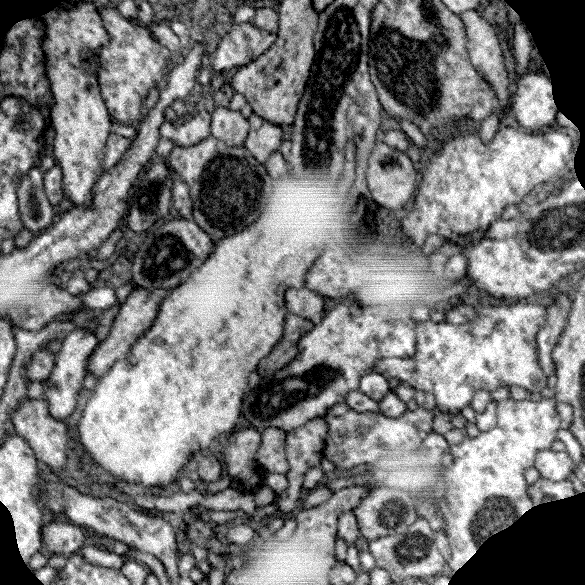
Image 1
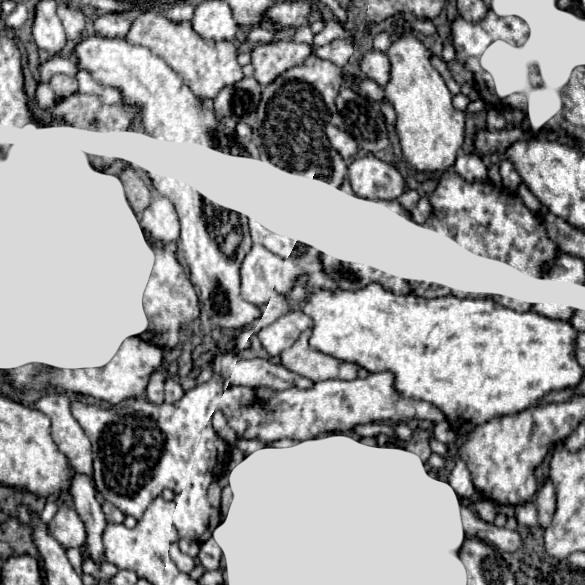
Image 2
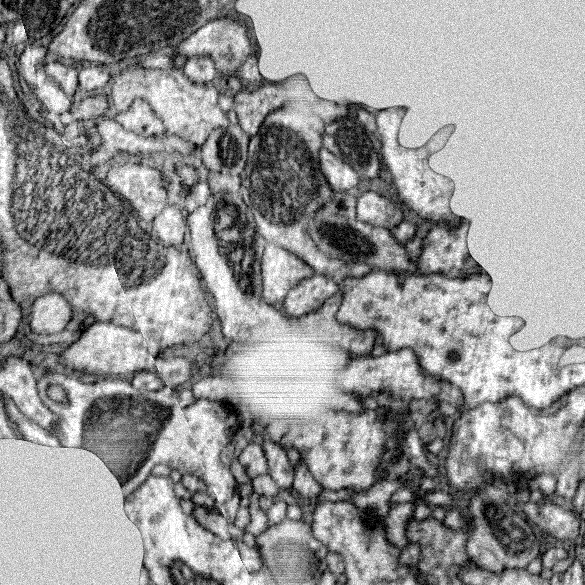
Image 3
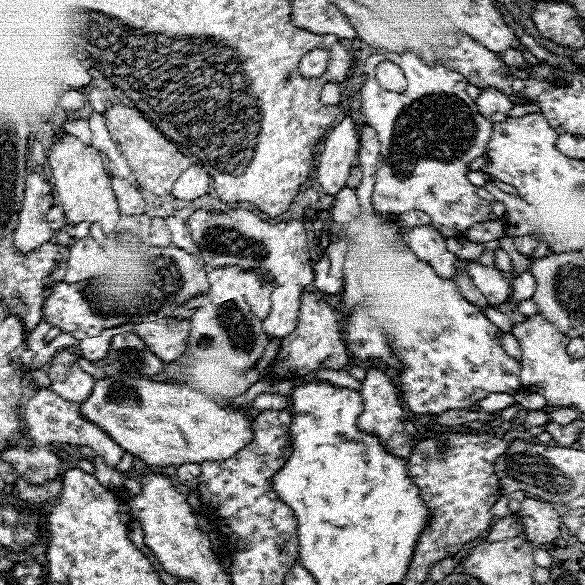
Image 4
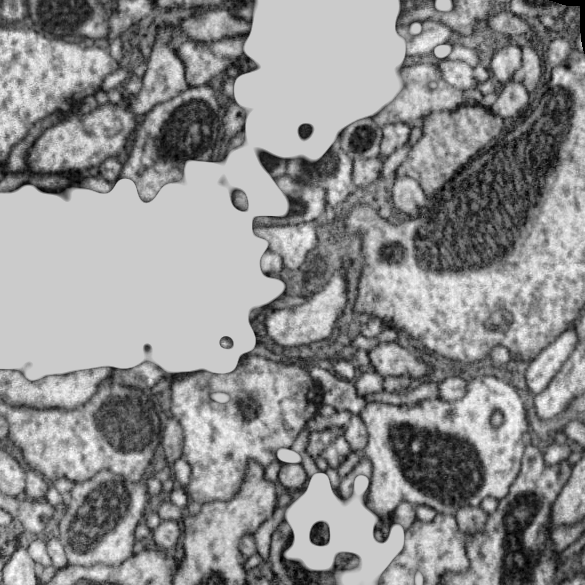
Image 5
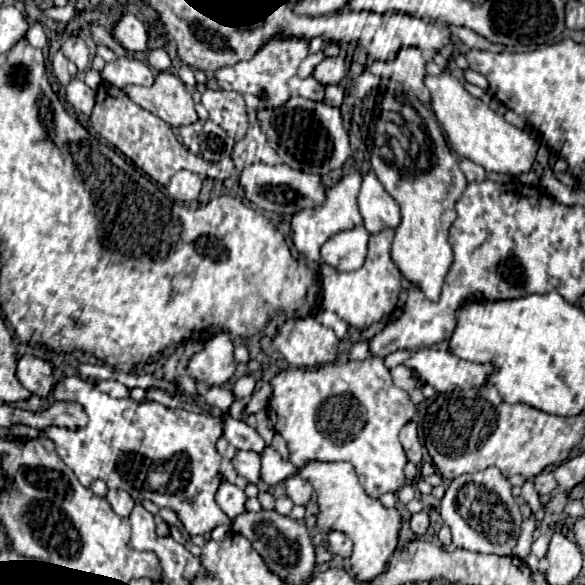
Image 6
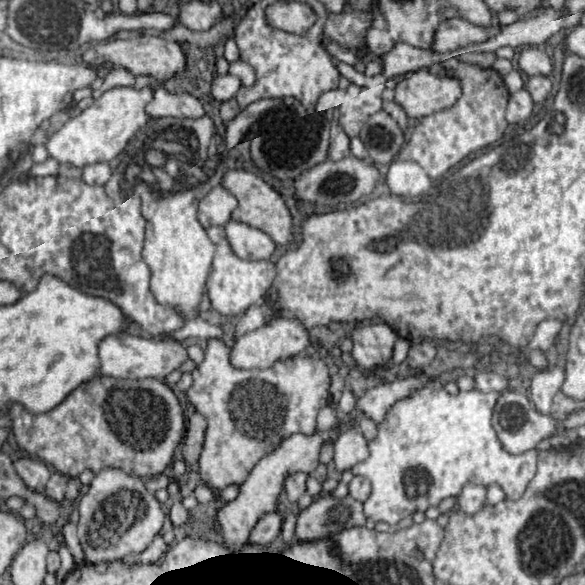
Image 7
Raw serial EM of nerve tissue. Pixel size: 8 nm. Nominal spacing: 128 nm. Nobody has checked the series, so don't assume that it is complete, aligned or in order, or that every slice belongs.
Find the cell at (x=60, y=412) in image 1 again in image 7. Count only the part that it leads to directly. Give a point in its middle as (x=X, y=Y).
(x=3, y=294)

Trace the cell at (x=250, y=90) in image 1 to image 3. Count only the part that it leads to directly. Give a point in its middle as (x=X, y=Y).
(x=187, y=110)

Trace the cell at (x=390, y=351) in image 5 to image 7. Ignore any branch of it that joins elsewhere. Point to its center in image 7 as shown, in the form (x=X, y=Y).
(x=373, y=346)

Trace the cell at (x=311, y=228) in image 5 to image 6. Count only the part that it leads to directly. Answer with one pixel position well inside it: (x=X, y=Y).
(x=308, y=231)

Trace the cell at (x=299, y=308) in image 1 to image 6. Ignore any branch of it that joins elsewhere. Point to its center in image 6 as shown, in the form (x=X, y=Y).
(x=347, y=251)

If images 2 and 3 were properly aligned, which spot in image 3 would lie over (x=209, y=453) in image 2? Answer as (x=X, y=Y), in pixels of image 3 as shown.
(x=227, y=420)

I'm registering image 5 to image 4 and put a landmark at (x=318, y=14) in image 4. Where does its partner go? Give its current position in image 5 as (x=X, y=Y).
(x=563, y=337)

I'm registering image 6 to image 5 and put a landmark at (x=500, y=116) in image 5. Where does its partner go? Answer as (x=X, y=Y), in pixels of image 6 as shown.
(x=89, y=108)

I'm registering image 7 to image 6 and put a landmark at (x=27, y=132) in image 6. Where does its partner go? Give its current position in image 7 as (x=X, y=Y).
(x=580, y=137)

